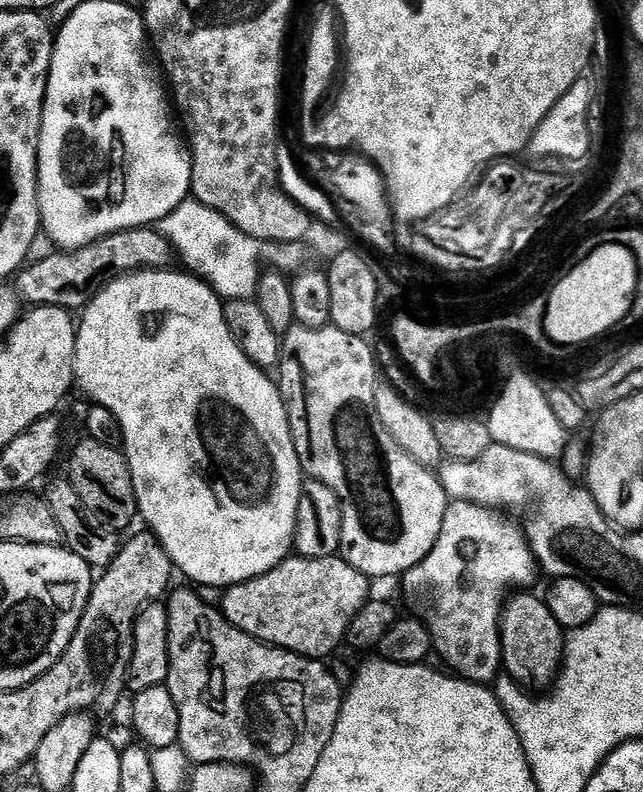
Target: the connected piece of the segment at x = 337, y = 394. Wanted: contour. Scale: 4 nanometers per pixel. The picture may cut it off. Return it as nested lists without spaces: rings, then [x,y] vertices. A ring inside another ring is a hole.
[[[306,324],[298,326],[296,331],[283,337],[282,354],[285,359],[297,362],[296,366],[302,374],[301,387],[310,394],[312,416],[304,416],[309,449],[318,450],[318,454],[330,458],[330,454],[334,454],[334,418],[354,394],[360,394],[360,388],[364,390],[374,384],[372,363],[378,358],[367,339],[350,335],[335,325],[329,324],[324,328],[311,328]],[[314,398],[318,404],[316,408]]]

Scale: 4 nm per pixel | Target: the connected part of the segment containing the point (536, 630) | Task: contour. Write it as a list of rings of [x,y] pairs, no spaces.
[[[516,594],[516,597],[509,599],[505,603],[502,613],[502,647],[504,649],[503,663],[512,668],[524,668],[524,672],[536,684],[548,686],[555,681],[561,667],[562,661],[566,655],[566,632],[561,628],[560,623],[556,620],[556,615],[552,613],[551,607],[544,604],[532,594]]]

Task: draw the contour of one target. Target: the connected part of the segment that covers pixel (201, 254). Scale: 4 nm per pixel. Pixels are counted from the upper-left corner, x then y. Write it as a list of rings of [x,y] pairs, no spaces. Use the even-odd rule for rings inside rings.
[[[195,198],[183,200],[169,216],[159,221],[158,231],[169,240],[174,238],[178,242],[177,251],[188,256],[192,264],[197,264],[199,275],[207,280],[221,297],[228,302],[240,302],[240,294],[257,295],[261,287],[262,270],[260,270],[261,245],[252,236],[246,235],[241,228],[237,228],[223,211],[214,214],[214,206],[206,210],[206,202],[196,201]]]

